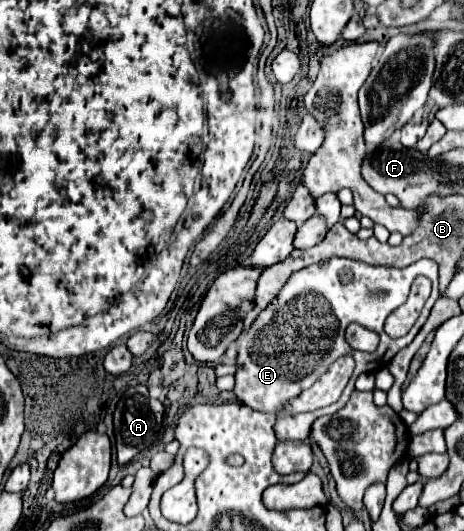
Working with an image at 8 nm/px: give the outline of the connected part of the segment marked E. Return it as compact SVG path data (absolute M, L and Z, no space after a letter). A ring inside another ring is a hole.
M327 258L327 260L323 260L323 262L305 266L305 268L299 270L299 272L293 272L291 278L285 282L285 286L279 290L279 294L277 294L277 296L267 304L267 308L255 318L255 322L251 324L251 328L243 330L243 332L239 334L239 338L237 338L239 350L237 350L235 388L233 388L235 398L237 398L241 404L245 404L245 406L249 406L249 408L253 408L253 410L263 410L263 412L275 412L275 414L279 414L281 408L283 408L283 404L289 402L293 396L297 396L301 390L309 388L309 386L327 370L327 366L329 366L331 362L335 362L335 360L337 360L339 356L343 356L343 354L351 354L351 356L355 358L357 366L355 366L355 372L353 372L349 384L347 384L345 390L343 390L343 396L341 396L335 404L325 406L325 408L319 408L319 410L315 410L315 412L305 412L305 414L297 414L297 416L279 416L279 418L277 418L277 424L275 424L275 436L277 436L277 440L281 440L281 442L285 442L285 440L293 440L293 442L295 442L295 440L307 440L307 438L309 438L311 424L313 424L319 416L335 414L337 410L341 410L341 408L347 404L351 392L355 390L353 384L355 384L355 378L357 378L359 374L363 374L363 372L375 372L375 370L383 368L385 362L387 362L387 350L392 347L392 344L397 344L394 355L397 354L401 348L405 348L407 344L411 344L411 340L415 338L415 334L419 332L419 328L425 324L425 320L427 320L427 316L429 316L435 300L439 298L439 274L437 274L437 270L439 270L439 266L437 266L437 262L433 262L433 260L417 260L415 264L411 264L411 266L407 266L407 268L391 268L391 266L369 266L369 264L365 264L365 262L357 262L357 260L349 260L349 258ZM419 274L427 276L427 278L433 282L433 292L431 292L429 302L425 304L421 316L419 316L417 322L413 324L413 328L407 332L407 336L397 338L396 343L393 338L389 338L389 336L385 334L383 322L385 322L387 316L389 316L397 306L401 306L401 304L407 300L409 288L411 288L413 280L415 280ZM379 290L385 292L383 298L373 296L373 294L379 292ZM351 322L359 322L359 324L363 324L365 328L375 330L375 332L381 336L381 342L379 342L375 352L359 352L359 350L353 350L353 348L347 344L347 340L345 340L345 328L347 328L347 324L351 324Z

